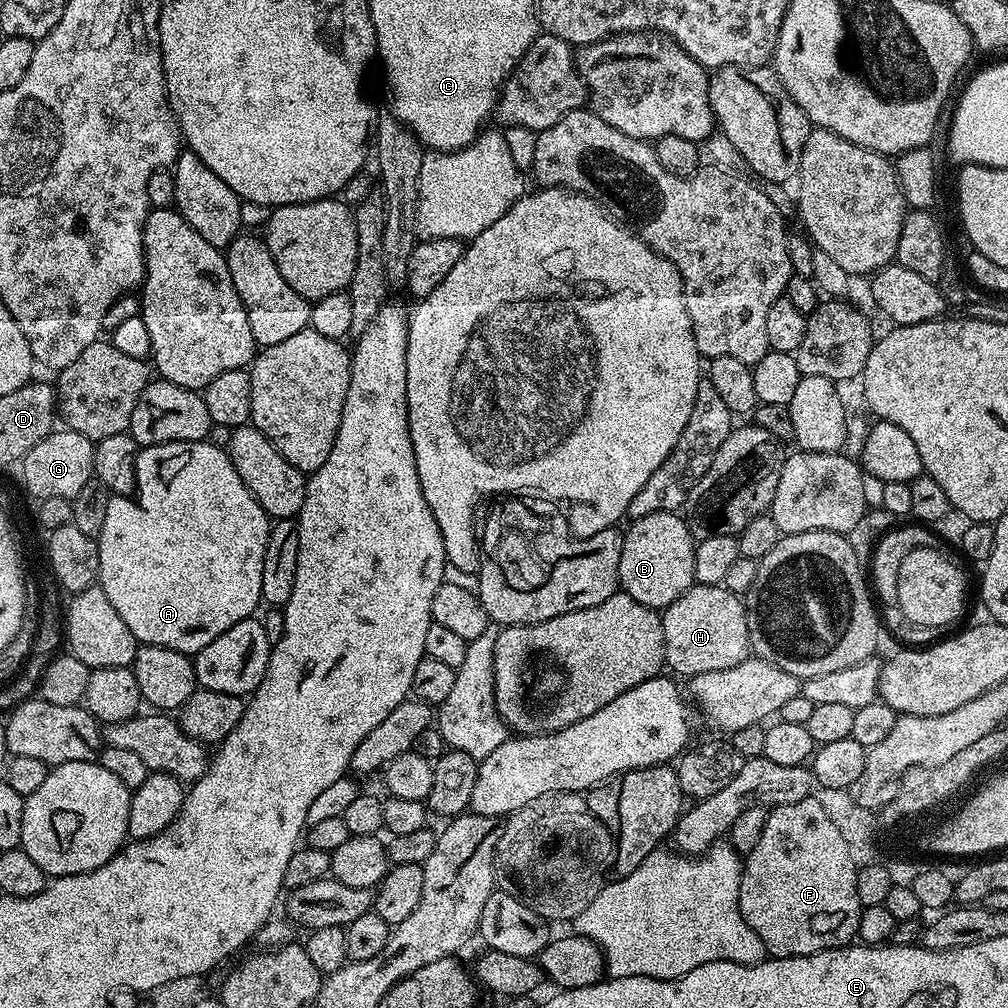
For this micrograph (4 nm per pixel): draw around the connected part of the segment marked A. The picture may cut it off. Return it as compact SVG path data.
M207 439L187 440L186 442L170 442L169 444L155 444L149 448L141 447L136 454L136 487L134 494L116 494L109 499L106 506L106 523L102 525L98 537L100 546L100 574L98 577L98 587L106 594L106 598L110 598L114 610L118 610L118 618L122 618L122 622L126 622L126 626L130 626L130 634L134 634L134 638L140 644L153 644L154 646L162 646L169 648L175 652L183 652L185 654L195 654L202 650L202 646L210 646L210 642L214 642L214 638L218 638L218 634L226 634L226 630L230 630L230 626L234 626L238 622L249 619L253 615L252 612L256 607L262 604L262 562L266 558L266 546L268 545L268 534L270 531L270 518L262 510L262 506L254 498L254 494L250 494L250 490L246 490L246 482L242 482L242 478L238 478L238 470L234 470L234 466L230 462L227 451L216 445L209 444Z

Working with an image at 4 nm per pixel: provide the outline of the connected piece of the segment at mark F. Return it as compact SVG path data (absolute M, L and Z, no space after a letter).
M809 798L802 802L775 805L768 812L768 817L762 830L762 838L758 842L758 846L754 846L754 850L747 853L746 859L742 864L742 871L740 873L740 909L742 910L742 918L748 923L750 930L754 930L754 934L758 934L758 938L762 938L764 951L772 958L782 956L809 956L827 948L839 948L847 945L856 936L858 922L860 921L861 907L858 902L856 870L857 866L853 859L850 858L849 847L845 839L842 838L841 831L834 826L834 822L831 821L830 815L826 814L826 810L822 808L820 801L815 798Z

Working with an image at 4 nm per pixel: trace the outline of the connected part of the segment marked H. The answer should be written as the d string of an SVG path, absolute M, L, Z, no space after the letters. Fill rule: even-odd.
M693 583L669 608L663 609L660 625L664 635L664 663L677 672L677 677L691 678L710 670L730 670L730 666L738 666L738 662L749 659L744 601L729 588L718 584Z

